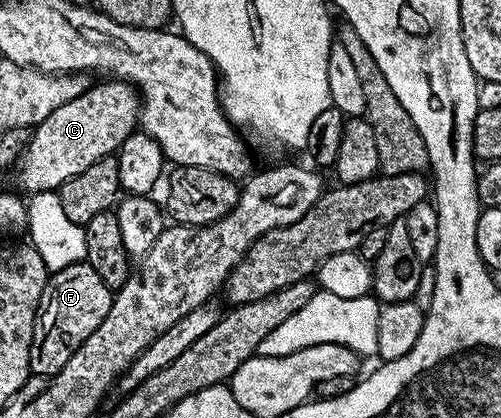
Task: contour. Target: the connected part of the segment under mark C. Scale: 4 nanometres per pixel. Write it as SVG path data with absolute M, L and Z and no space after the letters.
M114 77L108 83L96 82L61 109L53 109L45 121L31 132L31 140L17 164L19 183L27 193L58 192L59 186L77 173L85 173L93 161L115 155L119 146L136 130L141 110L141 96L132 84Z

